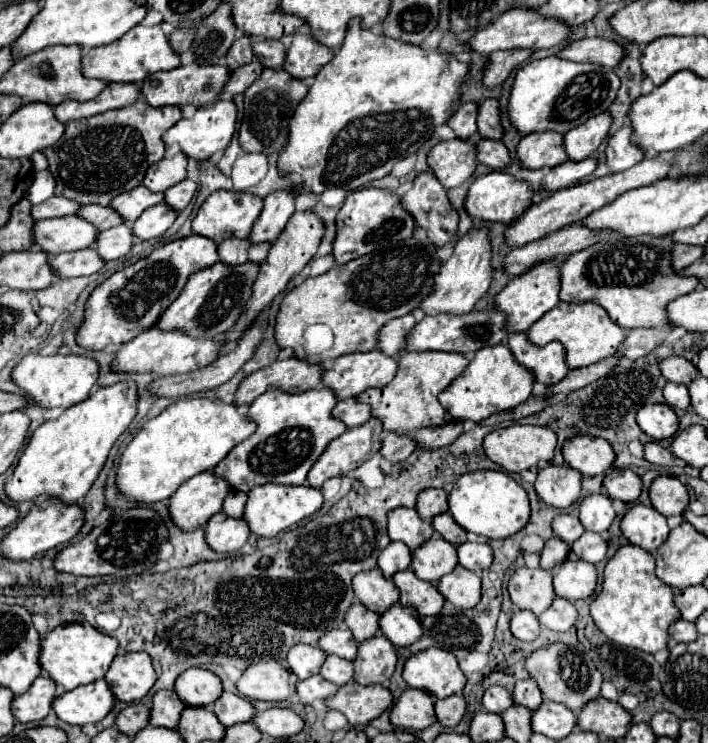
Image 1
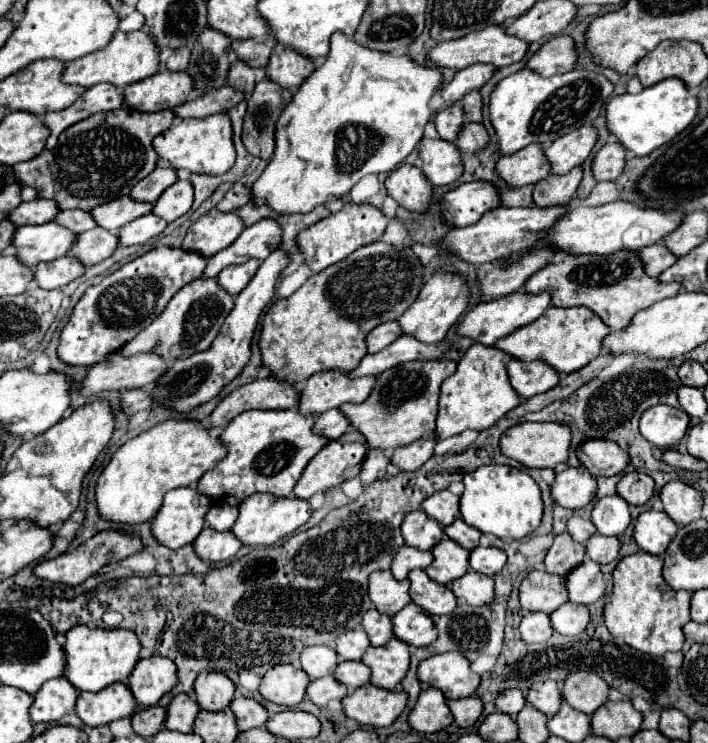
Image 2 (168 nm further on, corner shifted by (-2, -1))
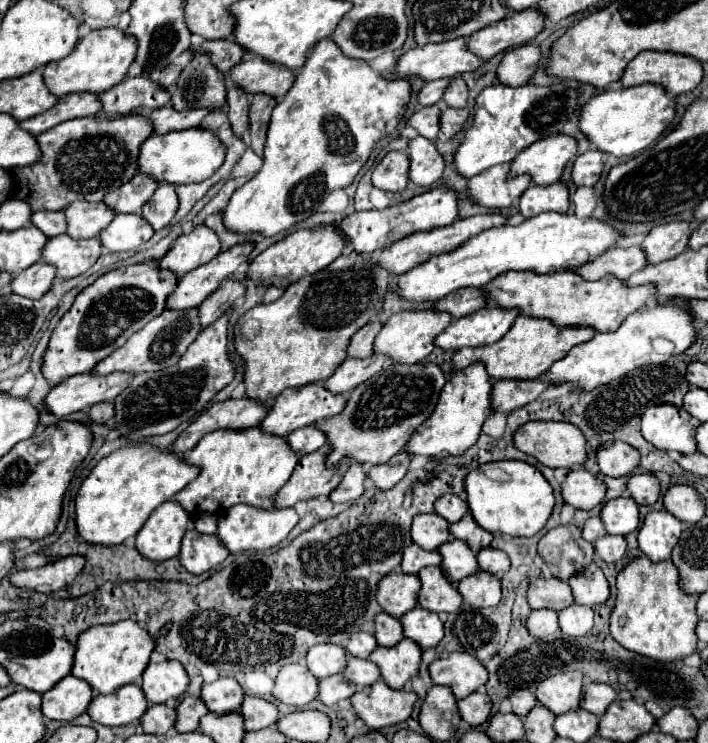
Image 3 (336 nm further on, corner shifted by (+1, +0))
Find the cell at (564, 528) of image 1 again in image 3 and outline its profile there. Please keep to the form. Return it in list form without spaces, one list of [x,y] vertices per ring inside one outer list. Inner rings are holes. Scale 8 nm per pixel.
[[[590,518],[588,522],[586,522],[586,526],[582,528],[582,536],[584,536],[584,540],[588,540],[588,542],[596,542],[598,538],[602,538],[606,534],[606,530],[604,530],[604,524],[602,524],[602,520],[600,518]]]

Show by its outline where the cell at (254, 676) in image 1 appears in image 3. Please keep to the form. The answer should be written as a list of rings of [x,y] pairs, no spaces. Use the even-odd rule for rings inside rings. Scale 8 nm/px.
[[[288,664],[276,678],[274,696],[284,704],[302,708],[316,700],[318,678],[304,664]]]

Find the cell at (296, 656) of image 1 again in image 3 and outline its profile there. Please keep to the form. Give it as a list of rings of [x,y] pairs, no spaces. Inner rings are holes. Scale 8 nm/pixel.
[[[336,644],[312,646],[306,654],[306,662],[308,662],[310,672],[320,680],[344,672],[346,660],[348,660],[348,652]]]

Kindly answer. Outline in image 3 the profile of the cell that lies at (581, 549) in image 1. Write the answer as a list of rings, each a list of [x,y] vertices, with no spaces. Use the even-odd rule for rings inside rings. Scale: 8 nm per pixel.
[[[604,536],[596,544],[596,554],[604,562],[618,562],[626,552],[626,538],[624,536]]]

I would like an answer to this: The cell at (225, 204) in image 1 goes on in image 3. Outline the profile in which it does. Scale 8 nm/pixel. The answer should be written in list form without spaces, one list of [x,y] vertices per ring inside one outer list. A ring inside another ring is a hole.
[[[196,226],[190,234],[184,234],[174,242],[172,250],[160,260],[158,266],[182,278],[186,272],[210,262],[218,252],[218,236],[208,226]]]

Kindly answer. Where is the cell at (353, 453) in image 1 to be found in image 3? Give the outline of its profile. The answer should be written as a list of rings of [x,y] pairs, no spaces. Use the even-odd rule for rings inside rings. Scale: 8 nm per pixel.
[[[324,448],[304,454],[300,458],[300,464],[296,464],[290,480],[278,490],[274,508],[288,508],[300,500],[328,496],[342,480],[342,474],[336,474],[338,466],[328,470],[324,460]]]

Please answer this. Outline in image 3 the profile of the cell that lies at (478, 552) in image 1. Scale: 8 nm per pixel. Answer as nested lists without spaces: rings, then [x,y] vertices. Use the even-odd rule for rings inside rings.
[[[484,548],[478,552],[478,566],[480,570],[494,574],[494,576],[502,576],[508,572],[510,560],[506,556],[506,552],[496,550],[496,548]]]

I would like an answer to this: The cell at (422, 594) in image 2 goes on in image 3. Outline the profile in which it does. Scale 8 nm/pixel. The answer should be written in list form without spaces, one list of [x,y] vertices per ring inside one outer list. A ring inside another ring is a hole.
[[[426,566],[420,570],[420,594],[418,602],[430,612],[456,612],[462,604],[462,596],[452,582],[442,574],[440,566]]]

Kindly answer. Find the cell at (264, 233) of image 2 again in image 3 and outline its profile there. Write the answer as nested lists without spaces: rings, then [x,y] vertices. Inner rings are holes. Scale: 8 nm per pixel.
[[[238,244],[226,252],[220,252],[216,258],[212,258],[212,262],[188,272],[184,278],[178,280],[176,290],[168,296],[166,308],[198,308],[220,286],[224,278],[232,276],[238,266],[248,262],[248,254],[252,252],[252,248],[254,244]]]

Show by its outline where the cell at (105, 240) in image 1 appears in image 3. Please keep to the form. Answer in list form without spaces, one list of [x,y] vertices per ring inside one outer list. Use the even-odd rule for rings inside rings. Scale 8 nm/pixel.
[[[68,234],[48,238],[42,258],[38,262],[56,266],[56,278],[70,280],[82,276],[102,254],[102,244],[98,238],[72,240]]]

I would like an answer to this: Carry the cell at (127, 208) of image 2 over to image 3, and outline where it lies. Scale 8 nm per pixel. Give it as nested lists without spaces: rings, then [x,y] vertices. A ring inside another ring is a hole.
[[[70,202],[64,210],[68,236],[76,240],[96,238],[114,218],[114,212],[104,202]]]

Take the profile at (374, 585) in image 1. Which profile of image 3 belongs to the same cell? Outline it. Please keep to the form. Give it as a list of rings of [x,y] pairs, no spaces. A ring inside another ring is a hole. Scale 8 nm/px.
[[[392,572],[380,580],[376,598],[386,614],[400,618],[418,604],[418,592],[420,592],[418,576]]]

